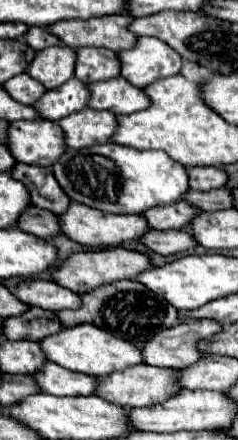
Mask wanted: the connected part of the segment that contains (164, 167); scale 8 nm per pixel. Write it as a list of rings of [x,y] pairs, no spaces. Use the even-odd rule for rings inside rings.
[[[115,142],[91,148],[69,148],[55,164],[53,174],[73,202],[111,214],[143,214],[149,208],[175,204],[187,194],[187,168],[165,152],[135,150]]]

